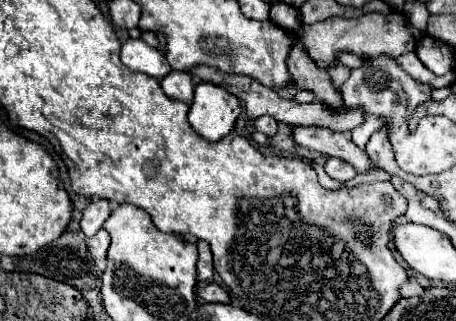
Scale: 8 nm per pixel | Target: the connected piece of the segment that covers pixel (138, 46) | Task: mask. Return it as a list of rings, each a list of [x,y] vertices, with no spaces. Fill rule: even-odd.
[[[128,40],[120,50],[120,58],[132,72],[142,72],[156,80],[164,78],[172,70],[166,56],[142,40]]]

